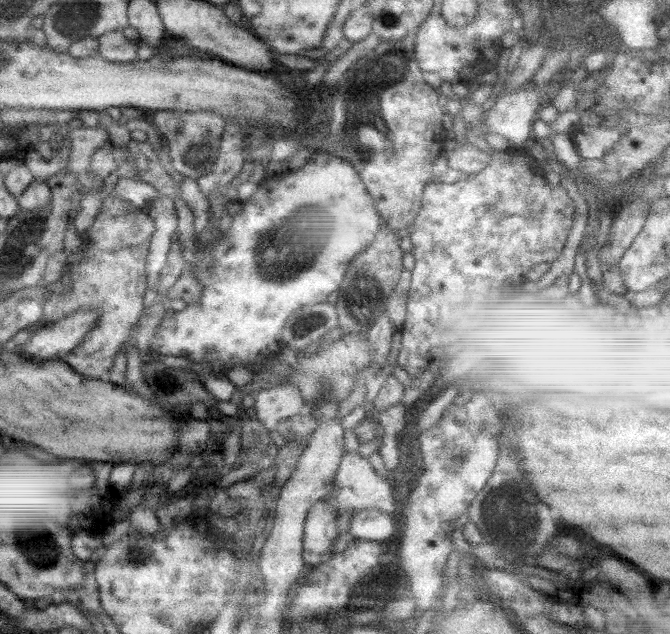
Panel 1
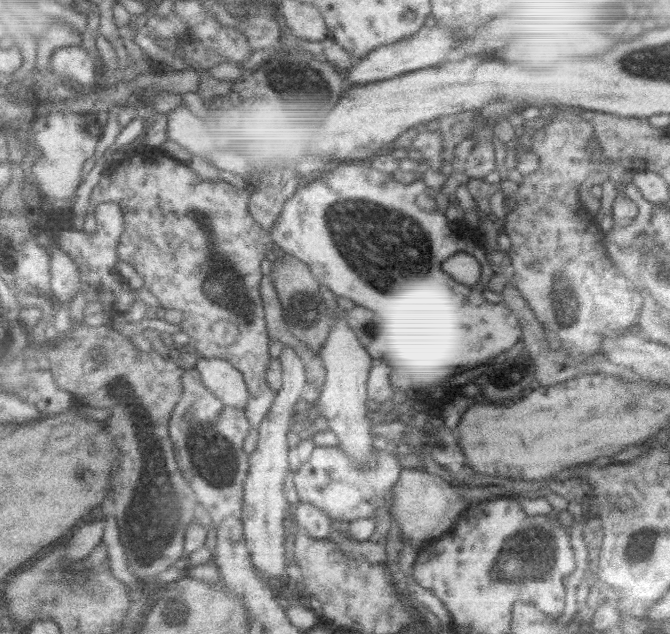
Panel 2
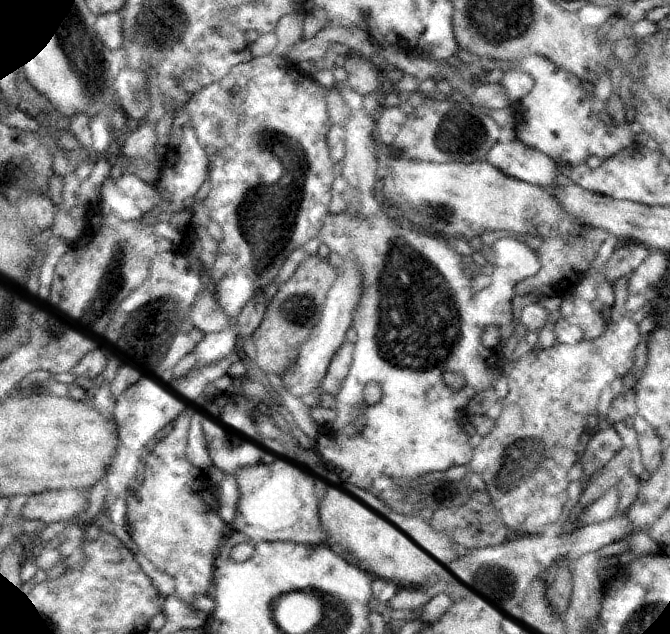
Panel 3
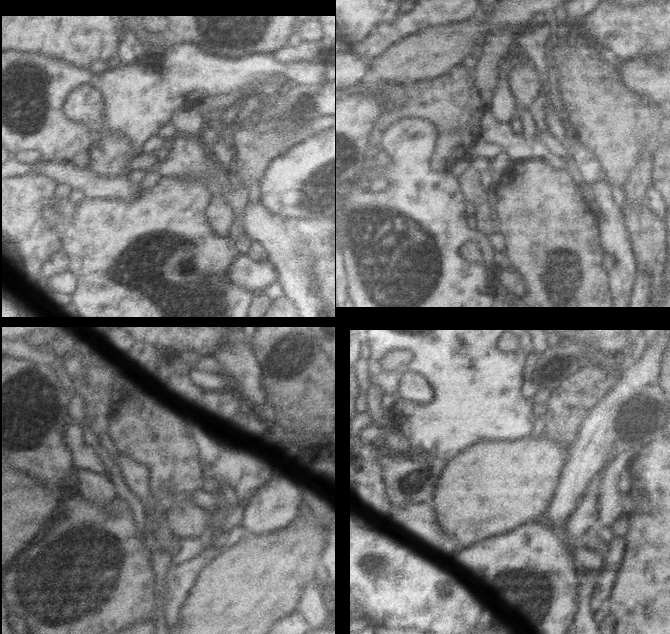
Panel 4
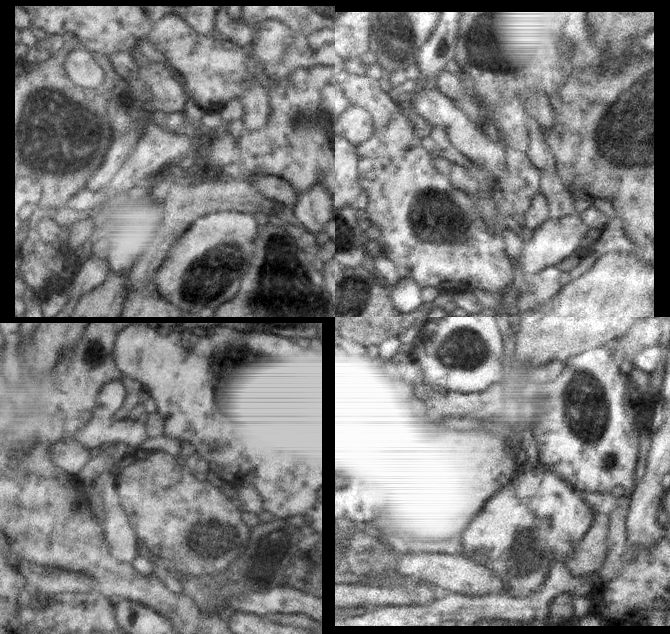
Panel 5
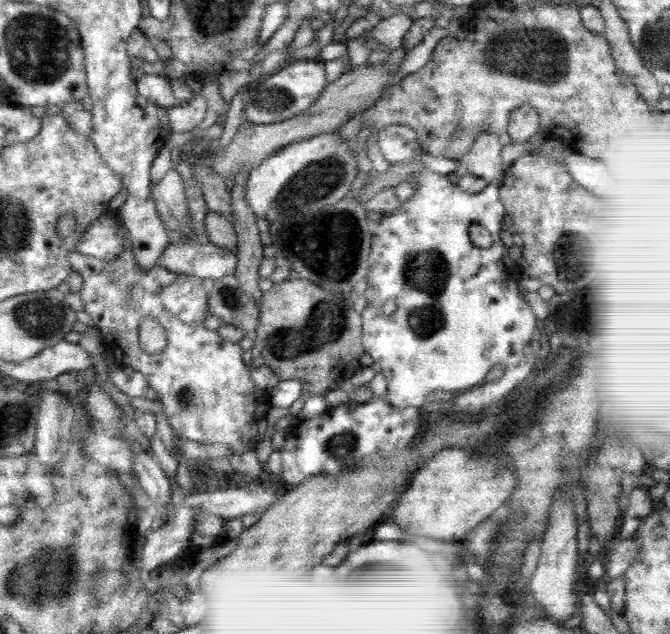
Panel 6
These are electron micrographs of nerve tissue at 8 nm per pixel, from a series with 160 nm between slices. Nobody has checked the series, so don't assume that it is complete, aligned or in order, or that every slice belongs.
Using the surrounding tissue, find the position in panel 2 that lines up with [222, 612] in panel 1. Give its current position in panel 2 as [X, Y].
[447, 612]

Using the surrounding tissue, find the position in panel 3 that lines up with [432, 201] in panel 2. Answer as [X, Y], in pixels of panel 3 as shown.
[479, 308]

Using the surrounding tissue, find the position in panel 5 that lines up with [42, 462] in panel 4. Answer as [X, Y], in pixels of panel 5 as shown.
[542, 71]

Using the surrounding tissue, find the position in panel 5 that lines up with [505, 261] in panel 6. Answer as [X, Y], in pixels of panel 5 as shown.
[223, 472]

